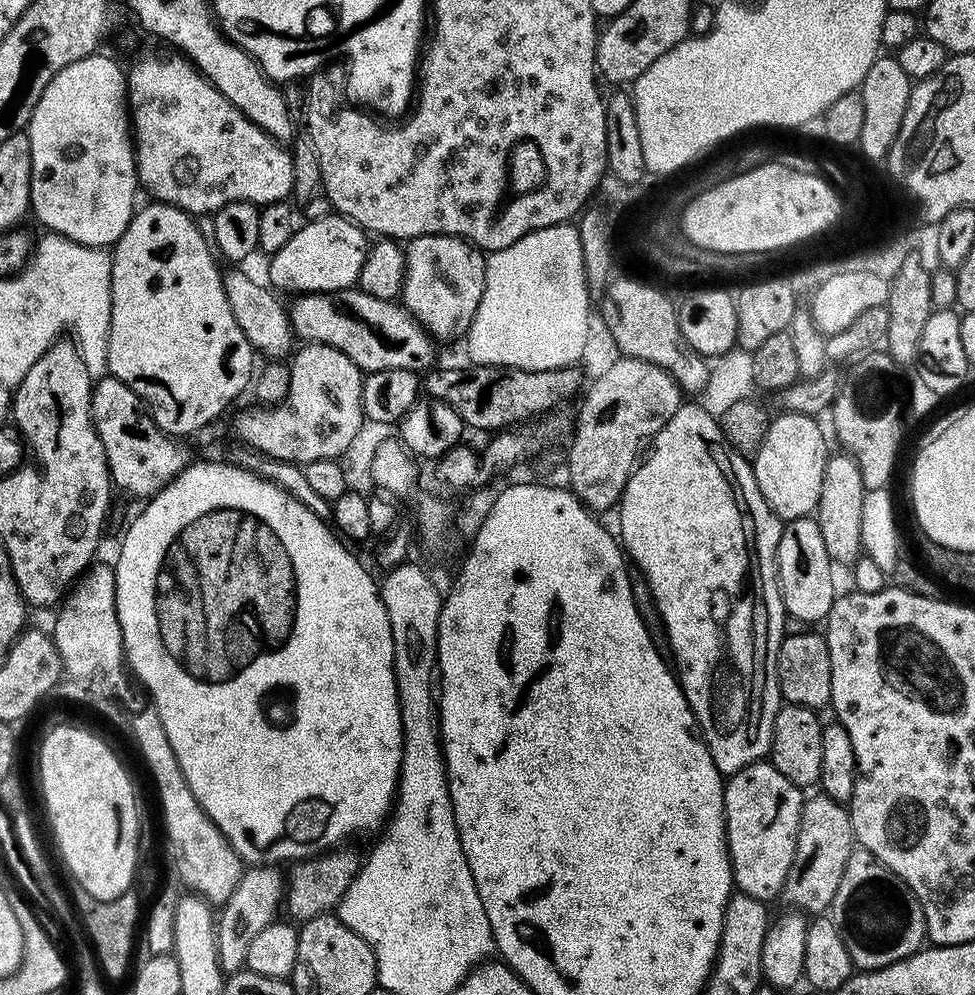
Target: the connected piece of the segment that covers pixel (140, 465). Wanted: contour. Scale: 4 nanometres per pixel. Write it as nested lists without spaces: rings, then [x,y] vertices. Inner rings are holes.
[[[111,374],[95,381],[92,390],[92,421],[108,451],[108,469],[117,489],[151,498],[161,492],[190,463],[183,443],[167,436],[154,421],[138,394]]]

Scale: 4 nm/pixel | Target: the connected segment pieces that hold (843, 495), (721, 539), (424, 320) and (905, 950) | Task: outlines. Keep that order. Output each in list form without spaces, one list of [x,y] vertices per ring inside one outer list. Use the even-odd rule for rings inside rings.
[[[850,454],[844,456],[829,455],[826,470],[822,474],[822,494],[814,518],[822,530],[822,542],[826,542],[826,554],[833,565],[851,566],[862,554],[862,506],[864,505],[865,487],[862,474],[856,460]]]
[[[681,403],[674,418],[670,418],[670,422],[662,426],[660,433],[652,437],[646,455],[637,463],[632,477],[628,480],[628,485],[624,488],[624,495],[620,498],[619,512],[618,539],[627,559],[634,565],[635,571],[642,573],[650,586],[654,606],[660,615],[663,635],[668,635],[668,648],[672,651],[670,660],[679,679],[680,689],[684,691],[684,697],[692,707],[692,715],[696,717],[702,739],[710,750],[710,758],[714,758],[714,766],[718,766],[721,776],[727,778],[746,766],[763,761],[772,751],[774,718],[782,707],[776,663],[780,642],[785,637],[783,622],[786,613],[784,600],[780,597],[780,581],[776,574],[776,551],[780,541],[782,521],[772,511],[766,498],[762,498],[753,465],[736,452],[730,446],[730,442],[726,442],[715,415],[711,416],[706,409],[699,408],[696,404]]]
[[[415,236],[407,241],[404,253],[404,307],[420,323],[421,328],[437,341],[467,337],[468,328],[478,310],[478,302],[482,302],[485,263],[485,253],[458,236]]]
[[[859,846],[853,847],[850,859],[846,861],[846,870],[838,894],[834,894],[830,915],[840,928],[842,942],[846,942],[846,950],[850,950],[853,965],[866,972],[912,956],[926,944],[926,918],[910,886],[906,886],[894,870],[874,858],[874,854]]]

